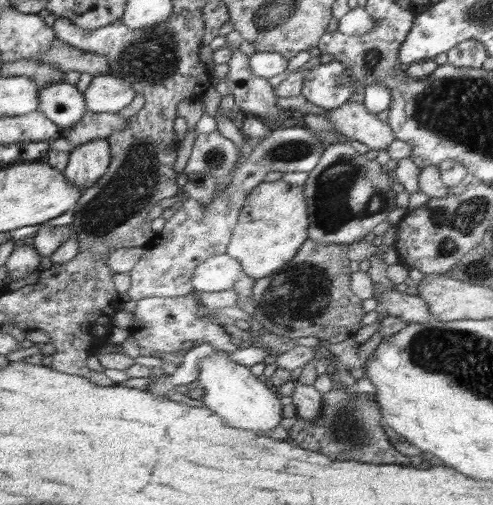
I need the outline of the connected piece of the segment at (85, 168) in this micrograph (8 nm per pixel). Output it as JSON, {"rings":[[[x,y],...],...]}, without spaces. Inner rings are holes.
{"rings":[[[106,138],[75,146],[63,170],[67,180],[78,185],[82,192],[94,186],[107,174],[111,164],[111,147]]]}

